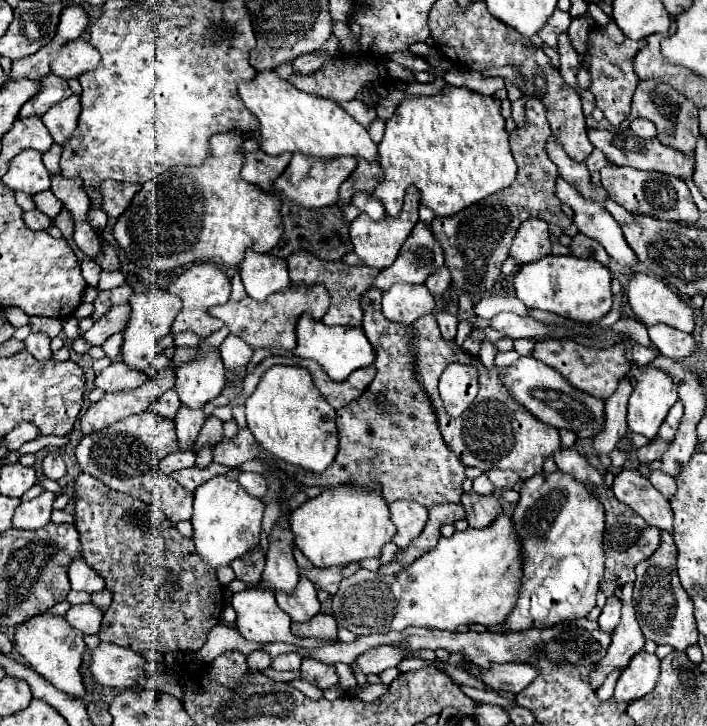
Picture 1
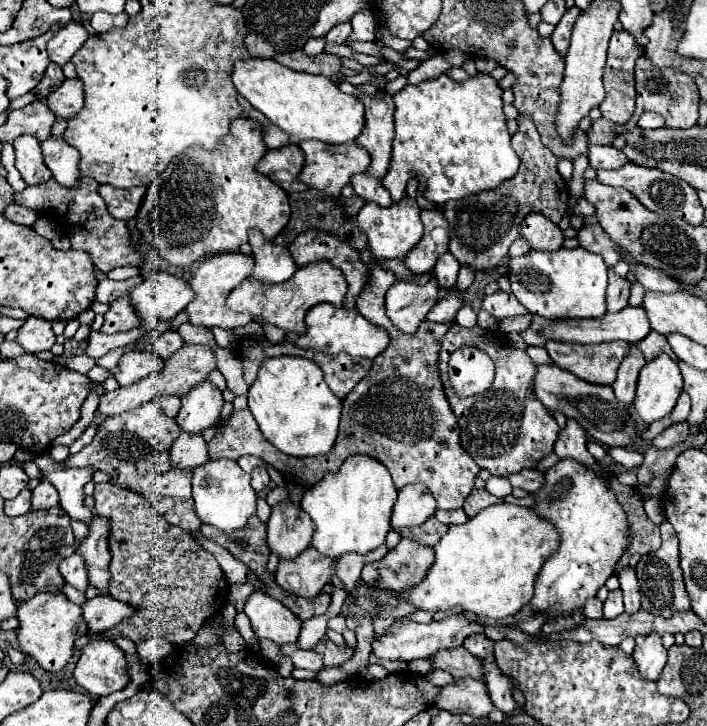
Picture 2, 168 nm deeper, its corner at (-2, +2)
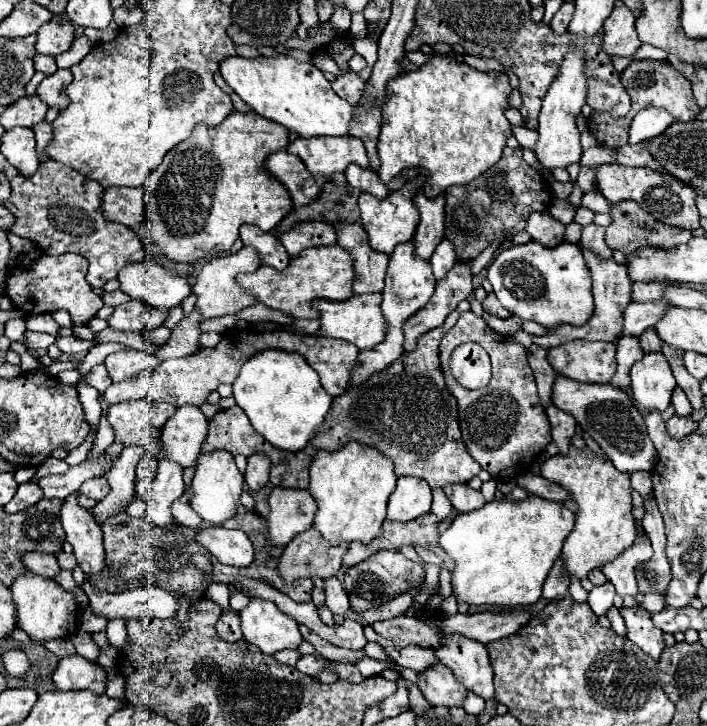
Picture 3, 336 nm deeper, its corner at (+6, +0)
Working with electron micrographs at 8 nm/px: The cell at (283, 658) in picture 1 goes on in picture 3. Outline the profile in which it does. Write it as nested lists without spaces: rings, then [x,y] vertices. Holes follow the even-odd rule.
[[[314,654],[314,656],[302,656],[296,664],[296,668],[302,672],[302,674],[308,674],[308,676],[318,676],[324,668],[326,668],[326,660],[320,656],[320,654]]]

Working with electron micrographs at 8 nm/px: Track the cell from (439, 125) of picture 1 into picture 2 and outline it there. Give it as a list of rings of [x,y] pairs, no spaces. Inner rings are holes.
[[[442,74],[418,86],[408,84],[394,94],[396,134],[390,170],[382,180],[392,200],[402,200],[410,176],[422,176],[426,180],[424,198],[436,206],[494,190],[504,180],[514,178],[520,158],[510,146],[500,96],[502,88],[498,82],[482,74],[464,82],[456,82]]]

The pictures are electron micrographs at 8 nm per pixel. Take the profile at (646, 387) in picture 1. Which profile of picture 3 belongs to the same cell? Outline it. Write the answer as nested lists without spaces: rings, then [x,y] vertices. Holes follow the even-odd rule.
[[[662,352],[646,354],[638,364],[634,364],[630,376],[632,398],[640,410],[666,410],[670,406],[676,380]]]

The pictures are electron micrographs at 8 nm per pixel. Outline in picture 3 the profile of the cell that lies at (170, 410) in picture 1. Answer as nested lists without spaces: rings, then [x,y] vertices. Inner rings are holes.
[[[158,402],[154,406],[154,414],[152,414],[152,424],[154,426],[164,426],[164,422],[176,412],[176,406],[166,404],[166,402]]]

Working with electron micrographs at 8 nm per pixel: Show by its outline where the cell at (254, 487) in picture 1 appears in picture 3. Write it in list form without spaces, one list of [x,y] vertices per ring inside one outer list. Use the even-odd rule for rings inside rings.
[[[252,454],[248,458],[248,468],[244,472],[244,480],[250,486],[250,490],[260,490],[266,486],[270,474],[270,460],[266,454]]]

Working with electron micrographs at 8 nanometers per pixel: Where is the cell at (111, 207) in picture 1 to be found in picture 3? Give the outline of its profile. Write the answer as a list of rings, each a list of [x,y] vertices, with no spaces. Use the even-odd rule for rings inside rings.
[[[142,186],[138,188],[106,188],[102,198],[102,214],[112,222],[136,226],[144,220],[146,200]]]

